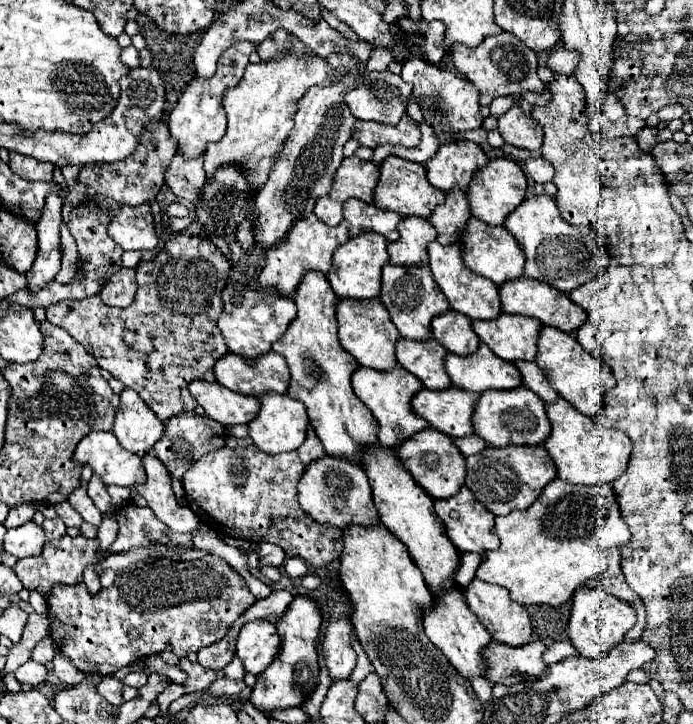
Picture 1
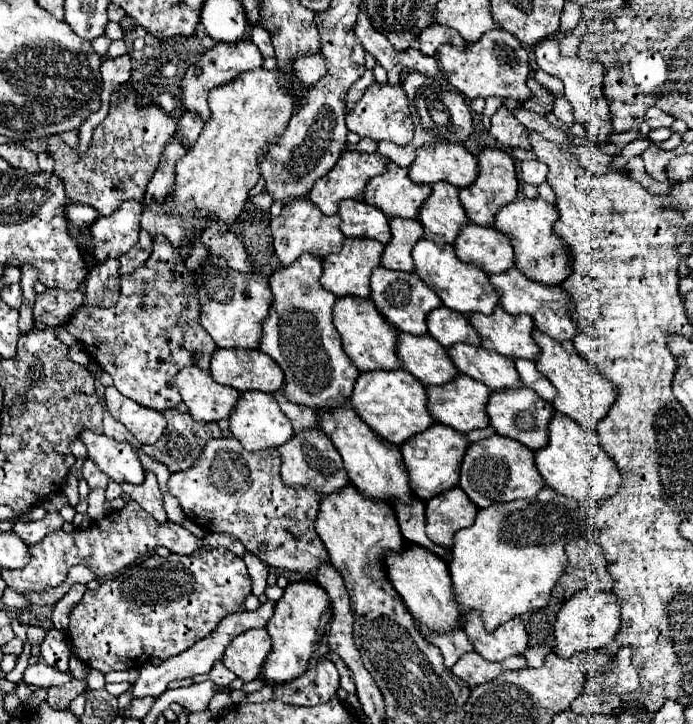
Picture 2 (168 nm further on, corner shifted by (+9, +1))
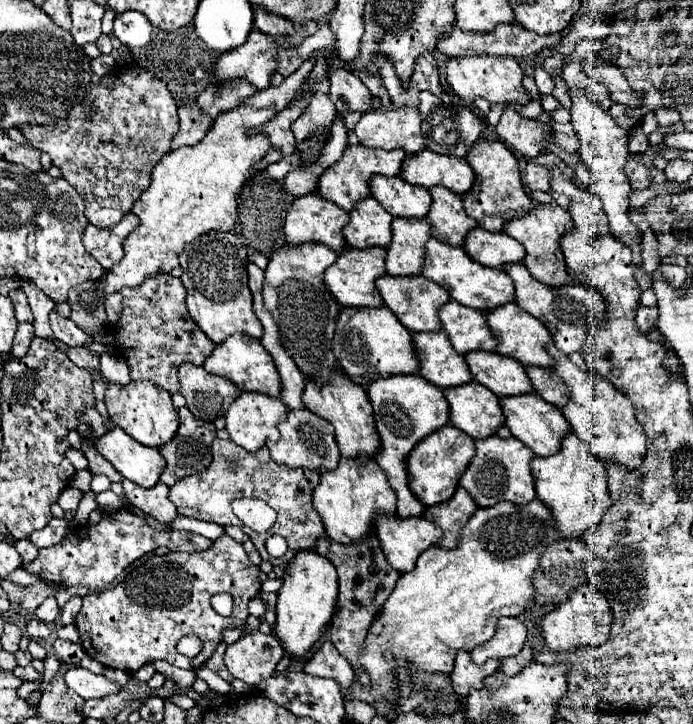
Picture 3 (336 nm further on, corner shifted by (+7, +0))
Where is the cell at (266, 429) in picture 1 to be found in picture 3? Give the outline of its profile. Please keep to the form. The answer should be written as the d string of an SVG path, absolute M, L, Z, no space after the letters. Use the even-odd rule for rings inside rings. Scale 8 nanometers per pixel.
M241 393L225 415L231 439L247 451L257 451L267 439L279 439L277 423L283 417L287 407L265 393Z

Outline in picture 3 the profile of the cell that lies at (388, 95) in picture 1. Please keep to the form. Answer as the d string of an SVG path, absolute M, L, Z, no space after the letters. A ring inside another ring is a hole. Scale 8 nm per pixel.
M399 107L393 111L379 109L361 117L355 135L361 145L371 149L403 149L411 155L427 147L421 121L419 111L413 107Z

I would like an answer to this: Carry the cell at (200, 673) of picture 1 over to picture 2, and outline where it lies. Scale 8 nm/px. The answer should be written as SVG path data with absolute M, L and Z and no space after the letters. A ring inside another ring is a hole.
M217 662L209 674L205 674L205 676L195 676L193 682L201 682L201 680L205 680L205 678L207 678L207 680L213 680L217 686L227 688L227 686L231 686L231 682L233 682L237 676L235 676L233 672L229 672L223 662Z

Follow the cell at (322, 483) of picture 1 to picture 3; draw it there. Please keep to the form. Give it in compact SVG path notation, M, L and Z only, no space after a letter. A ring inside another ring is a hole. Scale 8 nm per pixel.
M295 409L287 413L287 419L277 425L281 439L279 441L267 441L265 445L271 449L271 457L277 463L283 463L287 467L307 467L319 471L321 467L333 469L339 463L339 449L335 443L335 431L331 423L321 419L319 415L307 411L307 409Z

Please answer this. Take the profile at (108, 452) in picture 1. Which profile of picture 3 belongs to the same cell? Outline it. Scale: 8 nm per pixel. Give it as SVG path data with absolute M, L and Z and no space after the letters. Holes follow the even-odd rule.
M121 427L107 431L95 447L111 465L129 481L149 489L159 481L165 469L165 459L155 447L145 447L129 437Z

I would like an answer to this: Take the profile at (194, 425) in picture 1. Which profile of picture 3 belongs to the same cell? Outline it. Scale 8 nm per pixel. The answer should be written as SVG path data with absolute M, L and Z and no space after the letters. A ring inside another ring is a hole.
M187 407L179 409L179 419L181 419L181 425L179 425L179 431L177 431L175 439L169 441L167 445L159 447L161 455L167 461L167 467L165 467L163 475L161 475L161 481L167 487L173 487L177 481L181 481L181 479L185 479L189 475L197 475L197 473L205 471L211 465L211 461L213 461L211 443L217 437L217 429L213 427L213 423L203 421L203 419L195 419Z

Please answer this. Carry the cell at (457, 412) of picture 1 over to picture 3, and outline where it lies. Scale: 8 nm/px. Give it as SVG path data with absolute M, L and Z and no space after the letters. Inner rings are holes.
M477 381L445 389L451 407L451 423L473 439L487 439L503 427L505 417L499 399Z

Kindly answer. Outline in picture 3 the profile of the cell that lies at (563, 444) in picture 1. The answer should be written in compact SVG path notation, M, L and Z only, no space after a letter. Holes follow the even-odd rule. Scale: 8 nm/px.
M569 433L563 439L561 451L557 455L553 455L553 457L533 457L531 473L533 473L533 479L535 479L537 499L543 501L549 507L551 515L557 521L557 527L559 527L559 533L561 533L563 539L581 539L587 529L601 523L603 513L613 503L611 497L609 497L609 489L607 489L607 469L605 469L605 465L599 463L599 459L595 459L595 455L591 455L591 451L587 451L587 445L579 443L579 437L573 435L573 433Z

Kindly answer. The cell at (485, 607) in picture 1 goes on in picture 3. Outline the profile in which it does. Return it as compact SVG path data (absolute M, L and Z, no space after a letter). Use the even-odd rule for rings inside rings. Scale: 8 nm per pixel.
M501 617L498 620L495 635L483 643L477 645L469 655L477 665L483 665L487 659L503 659L517 655L527 639L525 625L516 617Z

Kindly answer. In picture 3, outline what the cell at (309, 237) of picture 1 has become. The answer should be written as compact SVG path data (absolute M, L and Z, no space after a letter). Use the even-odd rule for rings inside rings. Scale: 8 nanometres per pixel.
M307 193L303 197L297 197L285 217L285 241L289 245L299 245L299 243L307 243L307 241L317 241L323 243L327 247L331 247L333 251L341 253L345 247L345 239L343 239L343 227L349 223L349 213L339 209L335 203L323 199L321 195L315 193Z

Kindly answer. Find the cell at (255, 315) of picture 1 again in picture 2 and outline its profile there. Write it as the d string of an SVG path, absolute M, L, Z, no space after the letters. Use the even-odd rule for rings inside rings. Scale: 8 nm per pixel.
M199 242L191 250L189 262L195 272L195 282L199 282L199 304L201 304L201 326L209 332L219 348L259 348L263 334L263 322L273 304L273 294L265 278L257 274L243 274L225 264L223 258L215 258Z

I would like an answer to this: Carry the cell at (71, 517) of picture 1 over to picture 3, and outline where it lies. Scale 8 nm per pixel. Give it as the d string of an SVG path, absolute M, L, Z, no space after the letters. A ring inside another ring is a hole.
M67 487L67 489L63 491L63 495L59 497L57 503L59 503L65 511L73 511L73 509L77 509L81 497L83 497L83 493L81 493L79 489L75 489L75 487Z

